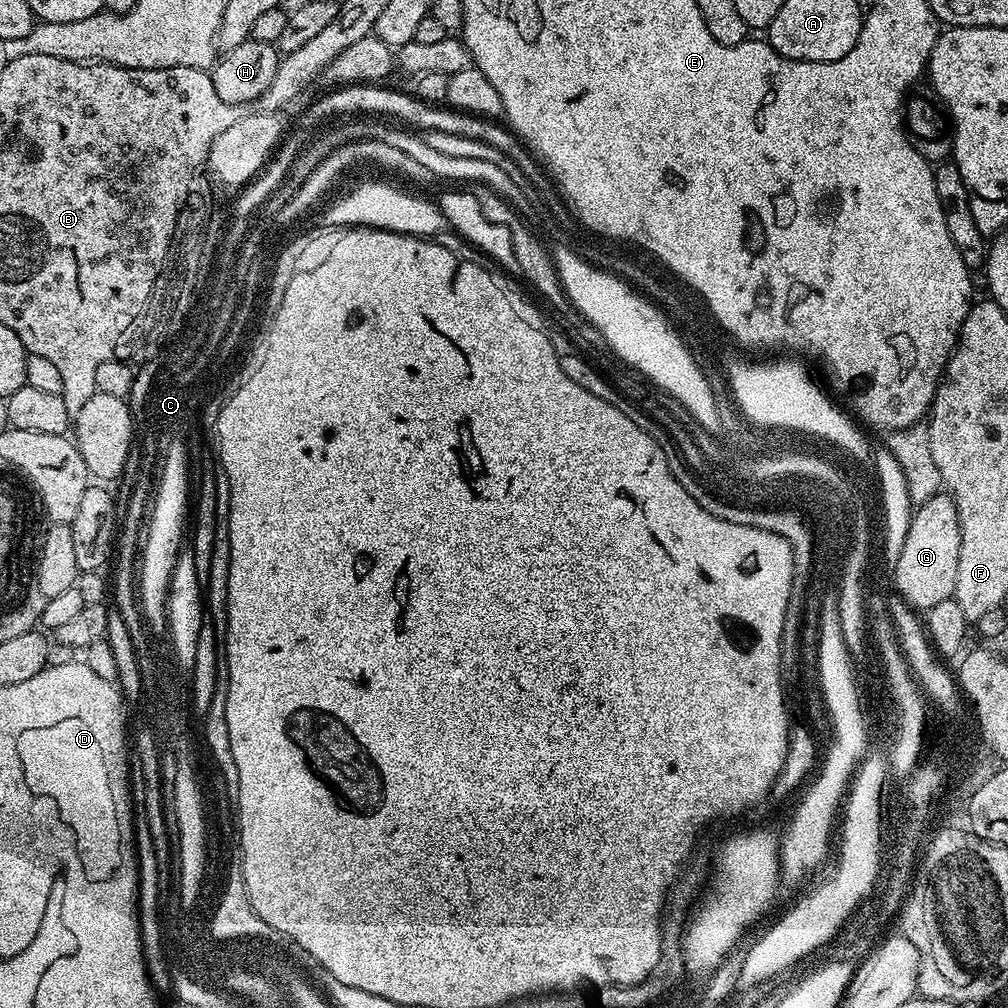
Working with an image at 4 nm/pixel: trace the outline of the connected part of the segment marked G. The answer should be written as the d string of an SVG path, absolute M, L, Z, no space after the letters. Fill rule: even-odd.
M951 495L930 498L911 513L901 554L894 565L895 591L916 610L926 610L946 602L956 595L958 582L958 554L962 550L962 534L956 502Z

